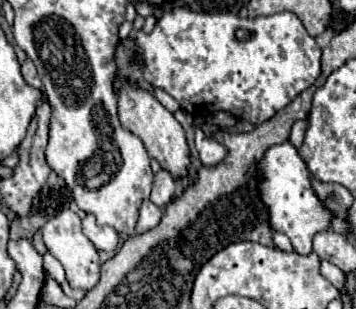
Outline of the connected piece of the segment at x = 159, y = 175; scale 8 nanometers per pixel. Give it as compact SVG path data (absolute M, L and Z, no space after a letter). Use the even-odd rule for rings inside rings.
M160 170L154 174L154 186L150 192L150 200L156 206L166 206L174 196L174 178L168 170Z

